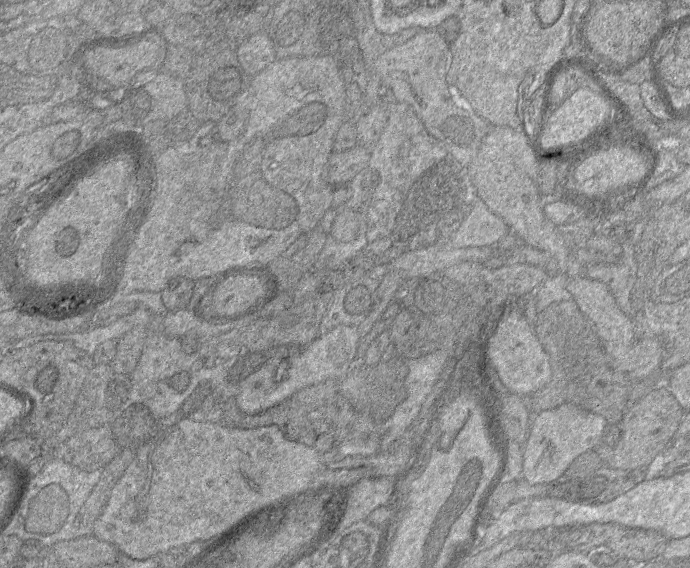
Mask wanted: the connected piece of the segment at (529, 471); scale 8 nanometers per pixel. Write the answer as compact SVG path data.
M572 403L562 404L537 415L530 412L530 423L528 438L523 445L523 478L529 484L546 485L557 481L580 454L593 449L608 425L601 415Z

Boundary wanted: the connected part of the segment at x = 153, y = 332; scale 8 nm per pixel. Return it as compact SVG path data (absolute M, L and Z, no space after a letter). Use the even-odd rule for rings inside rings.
M133 292L125 295L125 302L121 303L130 301L139 302L139 307L145 307L151 312L151 323L146 332L139 363L130 374L131 388L124 408L133 404L145 405L157 420L157 432L159 432L184 418L181 407L200 382L211 384L210 395L213 395L219 403L237 396L239 383L228 380L225 361L220 361L216 356L217 345L223 342L218 339L218 336L204 340L196 352L185 353L182 350L180 338L167 336L162 331L162 319L168 310L163 304L160 292Z

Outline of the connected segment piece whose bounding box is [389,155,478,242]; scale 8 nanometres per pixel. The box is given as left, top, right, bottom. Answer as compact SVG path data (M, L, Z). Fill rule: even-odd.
M447 155L425 169L411 186L389 237L393 242L410 242L427 225L437 223L456 209L460 220L464 220L470 214L474 198L477 196L476 189L466 174L466 167L462 167Z

